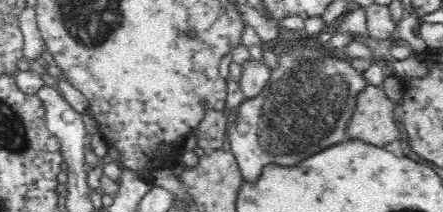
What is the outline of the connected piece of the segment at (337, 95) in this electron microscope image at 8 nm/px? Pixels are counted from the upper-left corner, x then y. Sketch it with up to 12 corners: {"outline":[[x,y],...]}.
{"outline":[[275,48],[229,122],[244,182],[347,141],[368,85],[349,61]]}

